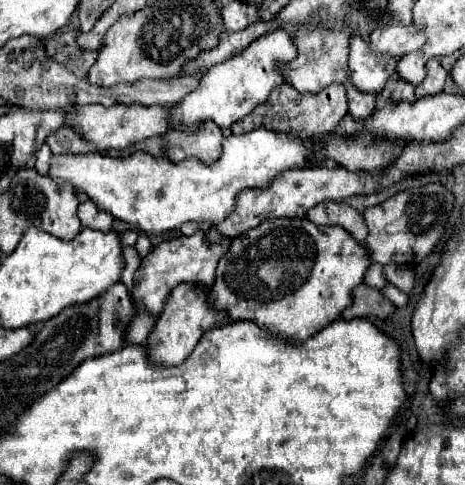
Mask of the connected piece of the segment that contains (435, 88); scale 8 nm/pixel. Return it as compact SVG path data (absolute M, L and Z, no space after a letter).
M433 58L433 60L427 62L427 70L429 70L427 78L415 88L415 96L417 96L417 98L423 98L423 96L427 96L427 94L443 92L443 88L445 88L447 72L445 72L445 68L439 64L437 58Z

